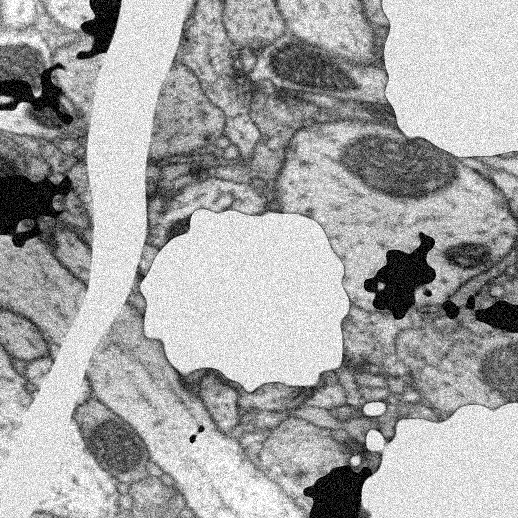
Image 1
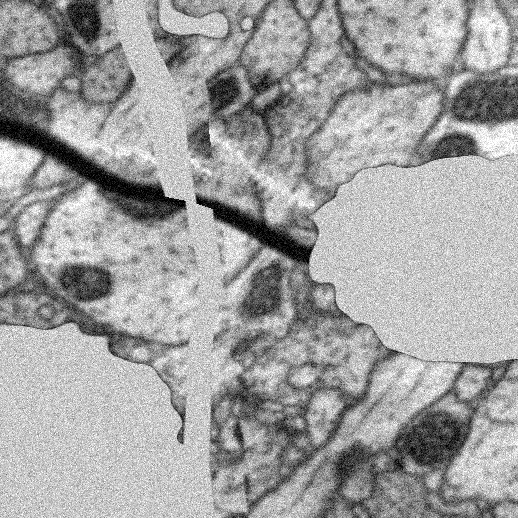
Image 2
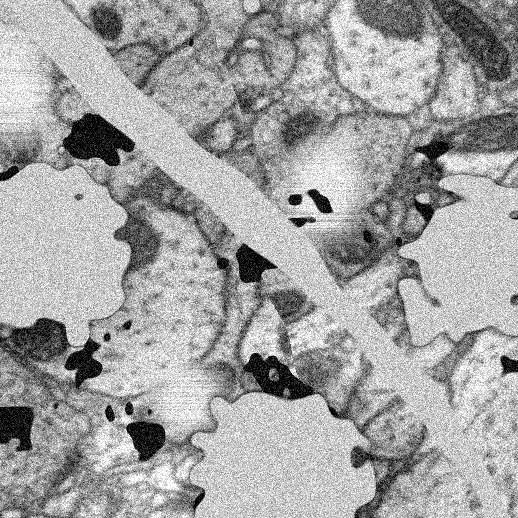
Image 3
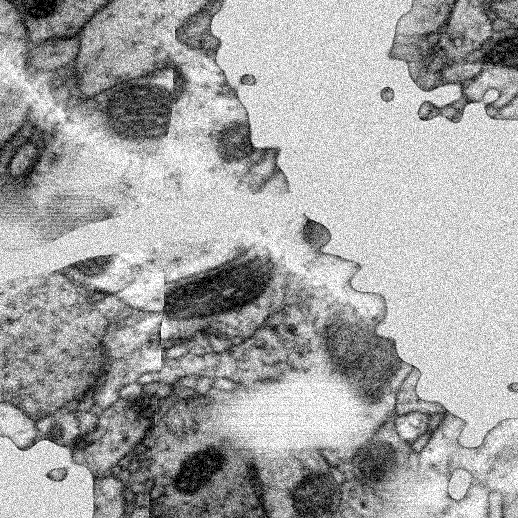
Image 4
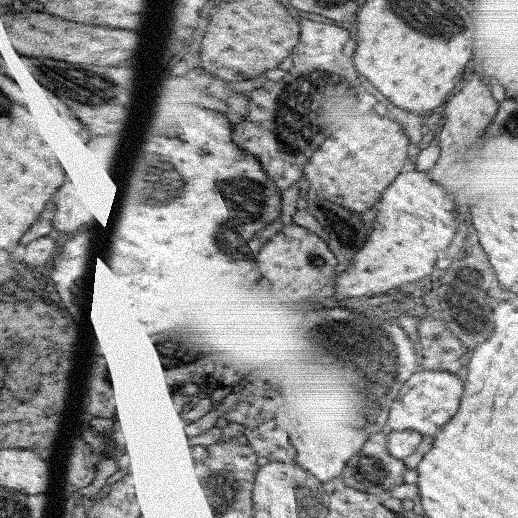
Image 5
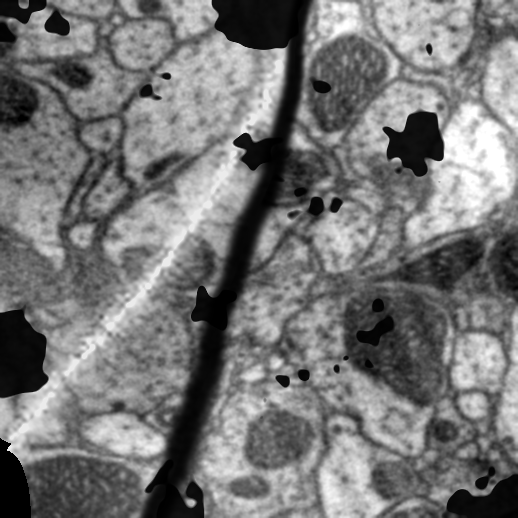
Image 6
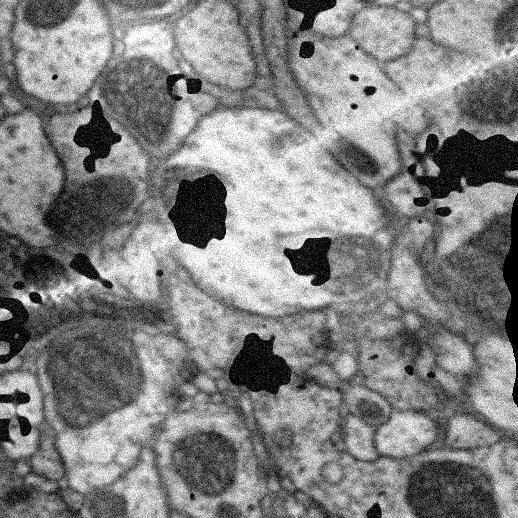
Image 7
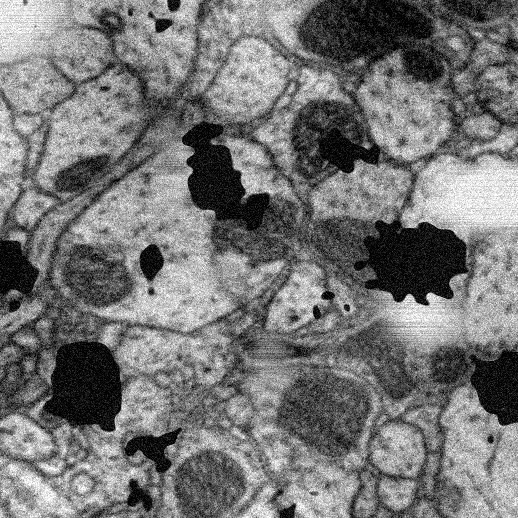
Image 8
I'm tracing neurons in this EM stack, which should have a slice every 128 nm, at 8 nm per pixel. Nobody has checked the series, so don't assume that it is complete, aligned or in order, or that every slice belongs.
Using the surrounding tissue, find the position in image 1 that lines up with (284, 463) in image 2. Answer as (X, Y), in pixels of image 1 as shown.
(249, 461)

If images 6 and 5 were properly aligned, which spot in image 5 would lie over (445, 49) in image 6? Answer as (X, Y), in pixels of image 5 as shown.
(428, 100)

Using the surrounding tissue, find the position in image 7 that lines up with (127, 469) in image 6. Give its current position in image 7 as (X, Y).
(417, 471)

